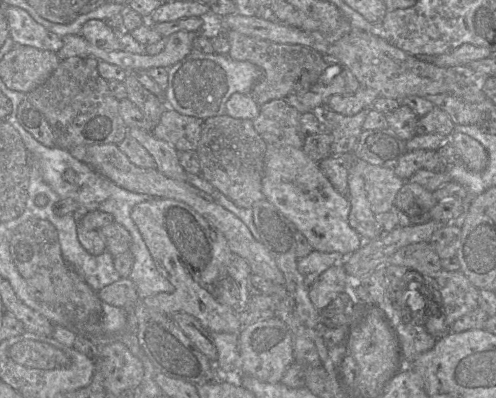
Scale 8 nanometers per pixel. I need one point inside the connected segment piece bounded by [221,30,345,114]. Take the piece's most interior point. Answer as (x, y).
(299, 75)

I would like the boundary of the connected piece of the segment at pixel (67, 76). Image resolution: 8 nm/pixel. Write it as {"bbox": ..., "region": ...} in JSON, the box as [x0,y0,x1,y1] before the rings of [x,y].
{"bbox":[27,56,129,150],"region":[[[78,56],[61,60],[58,67],[40,86],[27,93],[28,101],[48,121],[56,146],[69,150],[79,145],[119,144],[129,128],[119,113],[119,100],[111,93],[108,81]]]}

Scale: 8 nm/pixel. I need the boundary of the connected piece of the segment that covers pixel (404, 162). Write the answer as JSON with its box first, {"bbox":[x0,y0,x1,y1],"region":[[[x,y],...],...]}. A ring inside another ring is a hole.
{"bbox":[393,150,448,181],"region":[[[413,150],[402,155],[393,170],[399,178],[407,181],[419,170],[448,172],[448,167],[435,150]]]}

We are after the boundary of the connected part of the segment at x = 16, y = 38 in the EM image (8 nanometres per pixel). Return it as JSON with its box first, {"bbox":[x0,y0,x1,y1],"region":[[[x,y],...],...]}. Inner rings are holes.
{"bbox":[6,6,63,52],"region":[[[9,6],[6,11],[9,36],[15,45],[27,45],[57,52],[63,45],[62,37],[36,22],[25,10]]]}

